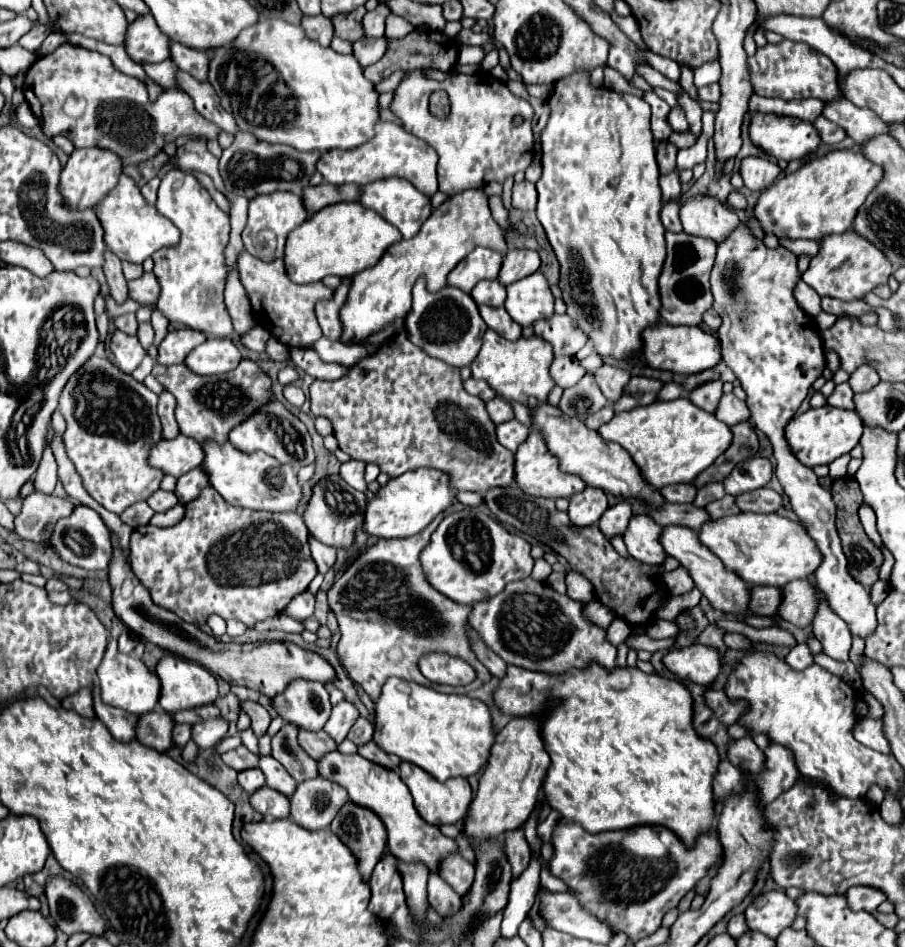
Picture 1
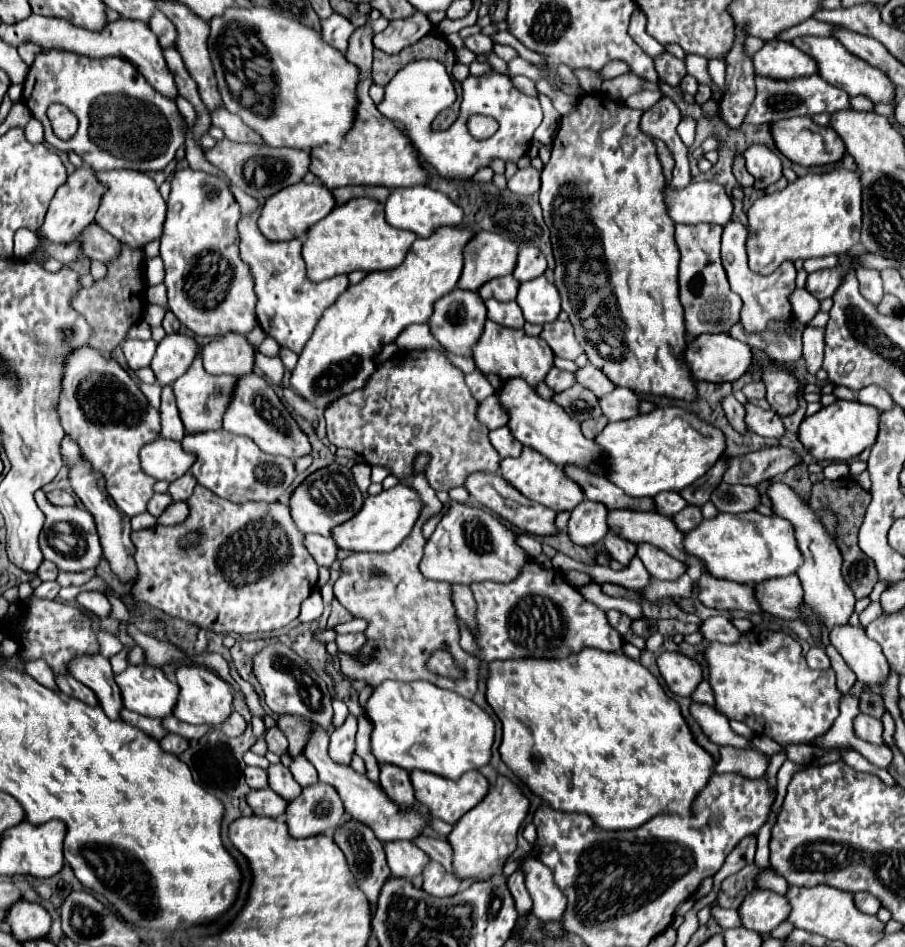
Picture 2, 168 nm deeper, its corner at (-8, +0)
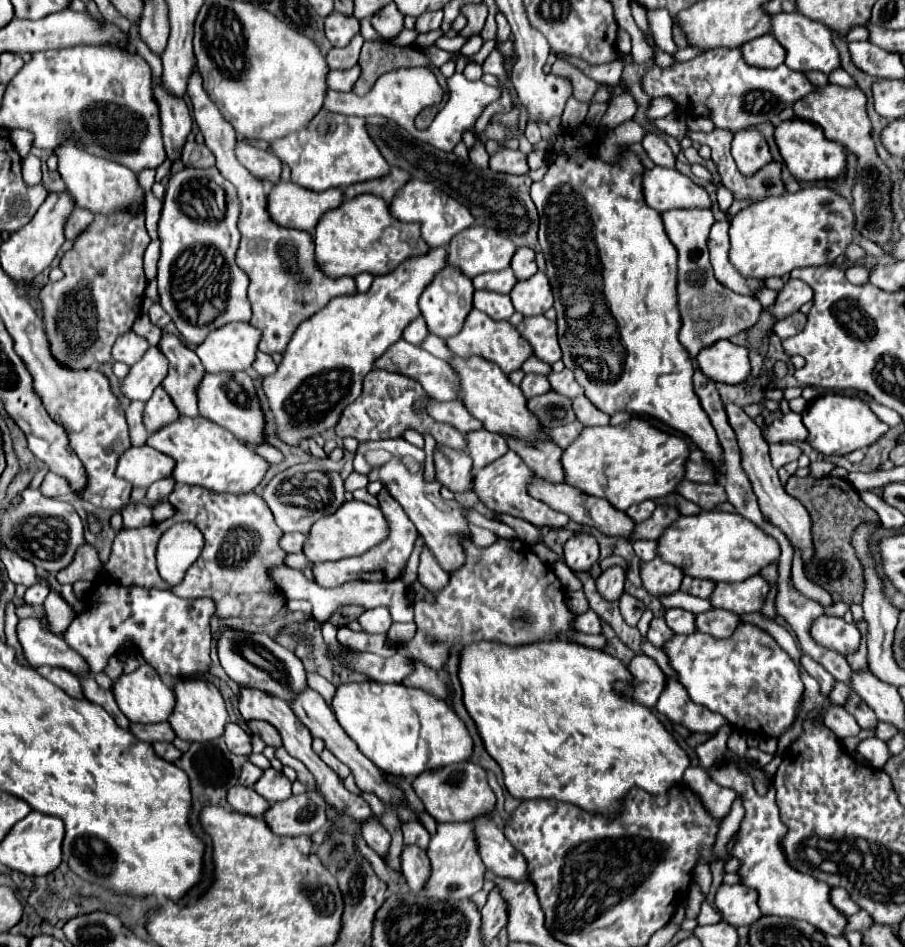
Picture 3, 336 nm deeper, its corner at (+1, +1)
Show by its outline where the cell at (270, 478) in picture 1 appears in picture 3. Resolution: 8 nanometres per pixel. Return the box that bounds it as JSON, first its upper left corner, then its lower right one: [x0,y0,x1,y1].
[147,416,269,494]

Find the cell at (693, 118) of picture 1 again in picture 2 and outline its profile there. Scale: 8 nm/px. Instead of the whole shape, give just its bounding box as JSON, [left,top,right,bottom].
[654,51,686,85]

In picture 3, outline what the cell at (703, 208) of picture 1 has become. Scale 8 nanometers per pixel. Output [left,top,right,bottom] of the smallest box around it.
[643,166,711,212]

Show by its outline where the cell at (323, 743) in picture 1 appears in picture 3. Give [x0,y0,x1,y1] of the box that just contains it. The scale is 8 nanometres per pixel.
[249,720,283,748]

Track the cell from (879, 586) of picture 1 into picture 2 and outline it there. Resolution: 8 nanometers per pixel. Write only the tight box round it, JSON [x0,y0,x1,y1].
[860,603,882,627]

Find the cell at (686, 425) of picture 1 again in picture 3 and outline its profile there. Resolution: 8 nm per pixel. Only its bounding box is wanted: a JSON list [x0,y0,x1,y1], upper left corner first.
[561,416,689,510]

